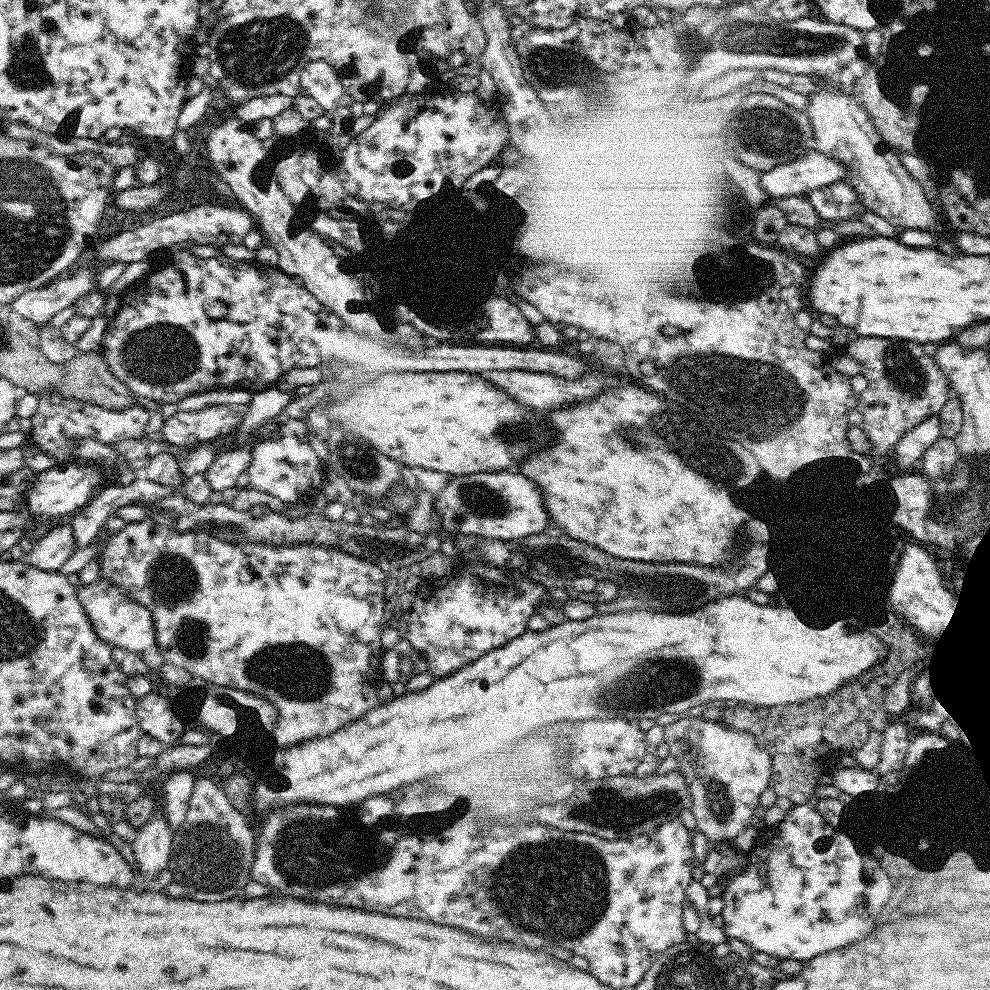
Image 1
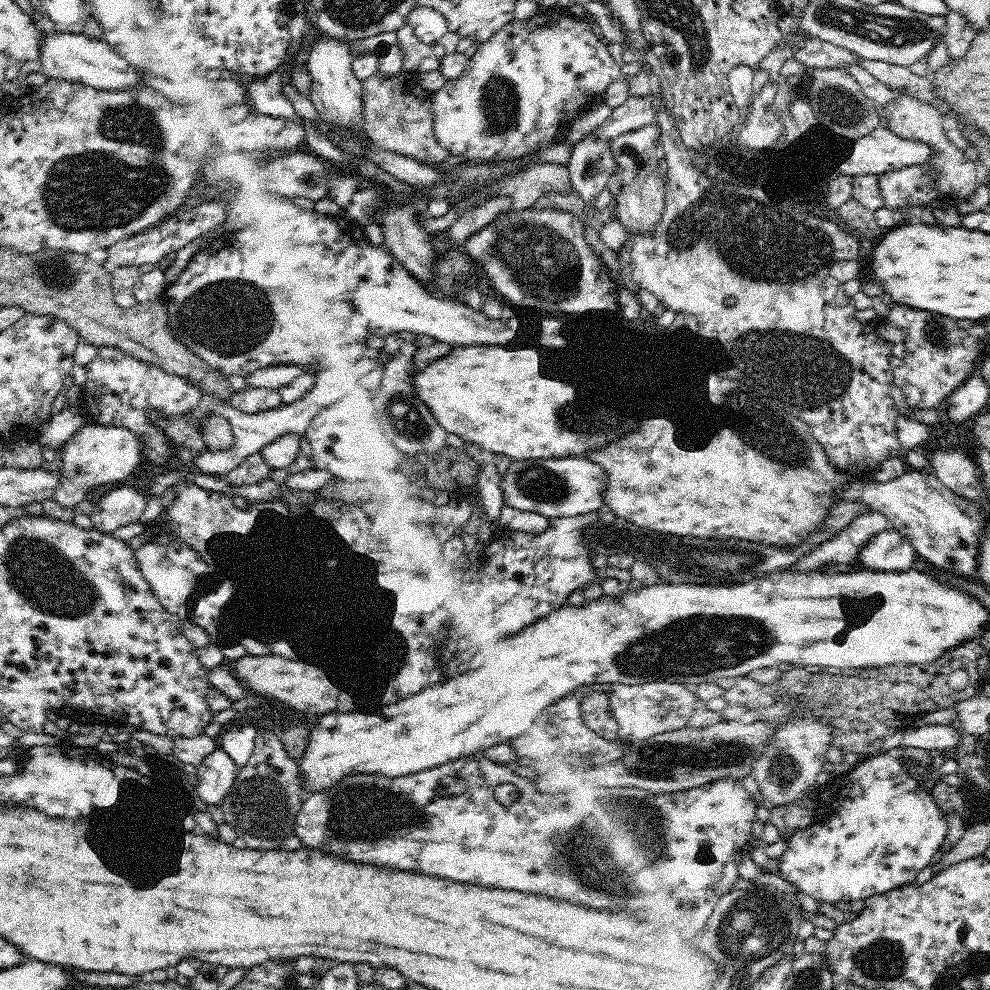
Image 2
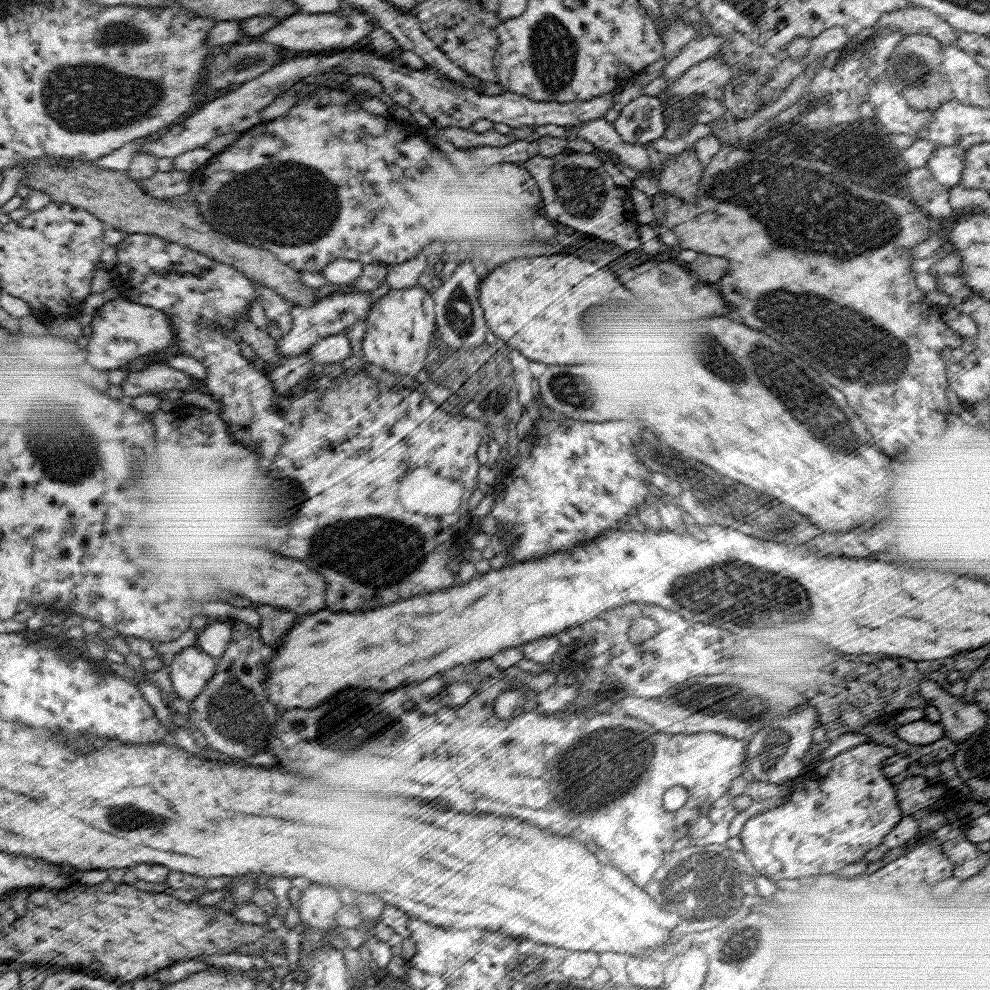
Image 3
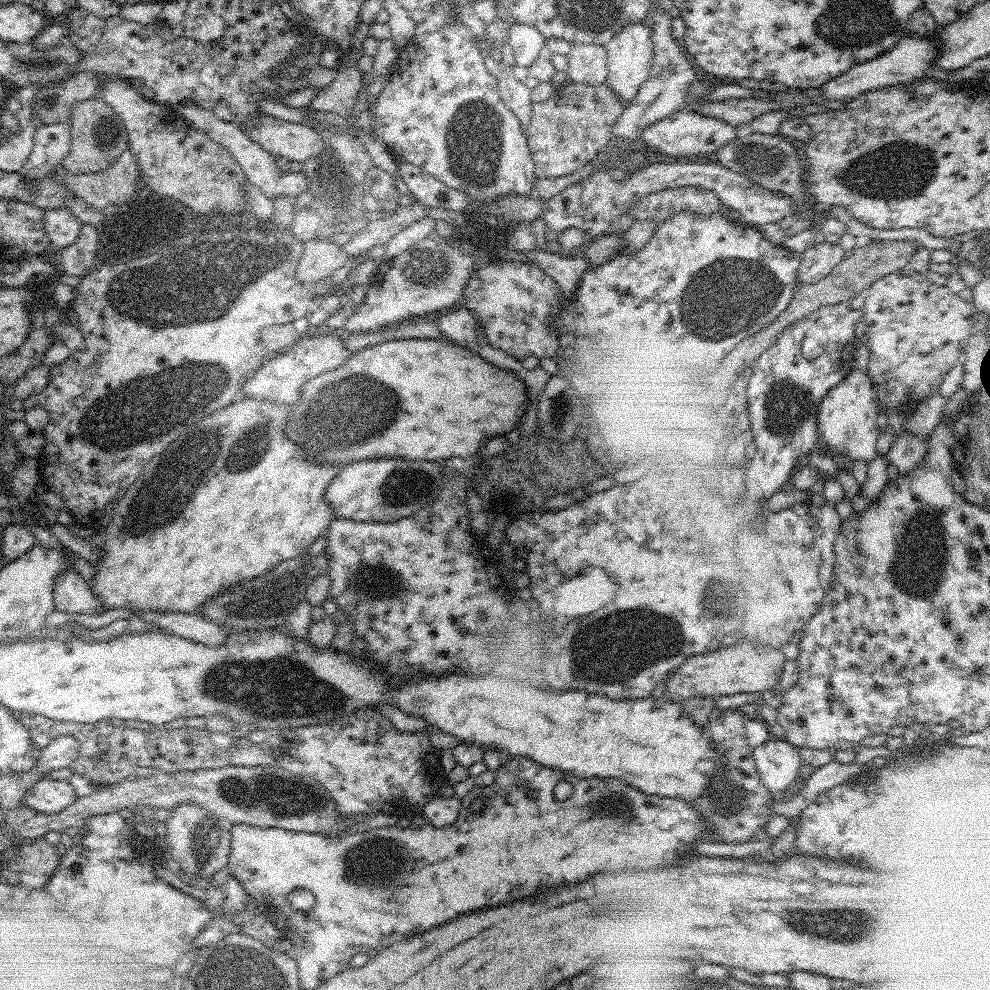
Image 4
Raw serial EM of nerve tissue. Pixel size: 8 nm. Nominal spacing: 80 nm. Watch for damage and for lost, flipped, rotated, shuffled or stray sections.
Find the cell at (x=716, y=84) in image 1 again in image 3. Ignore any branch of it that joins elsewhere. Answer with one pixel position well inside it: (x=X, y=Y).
(x=919, y=21)

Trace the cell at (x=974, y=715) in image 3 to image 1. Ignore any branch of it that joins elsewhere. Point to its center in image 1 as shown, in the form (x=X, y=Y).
(x=896, y=740)

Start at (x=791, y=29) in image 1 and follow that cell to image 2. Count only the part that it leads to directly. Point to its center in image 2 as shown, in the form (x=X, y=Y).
(x=891, y=33)

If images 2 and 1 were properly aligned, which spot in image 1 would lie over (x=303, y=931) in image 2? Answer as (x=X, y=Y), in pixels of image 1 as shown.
(x=266, y=987)

